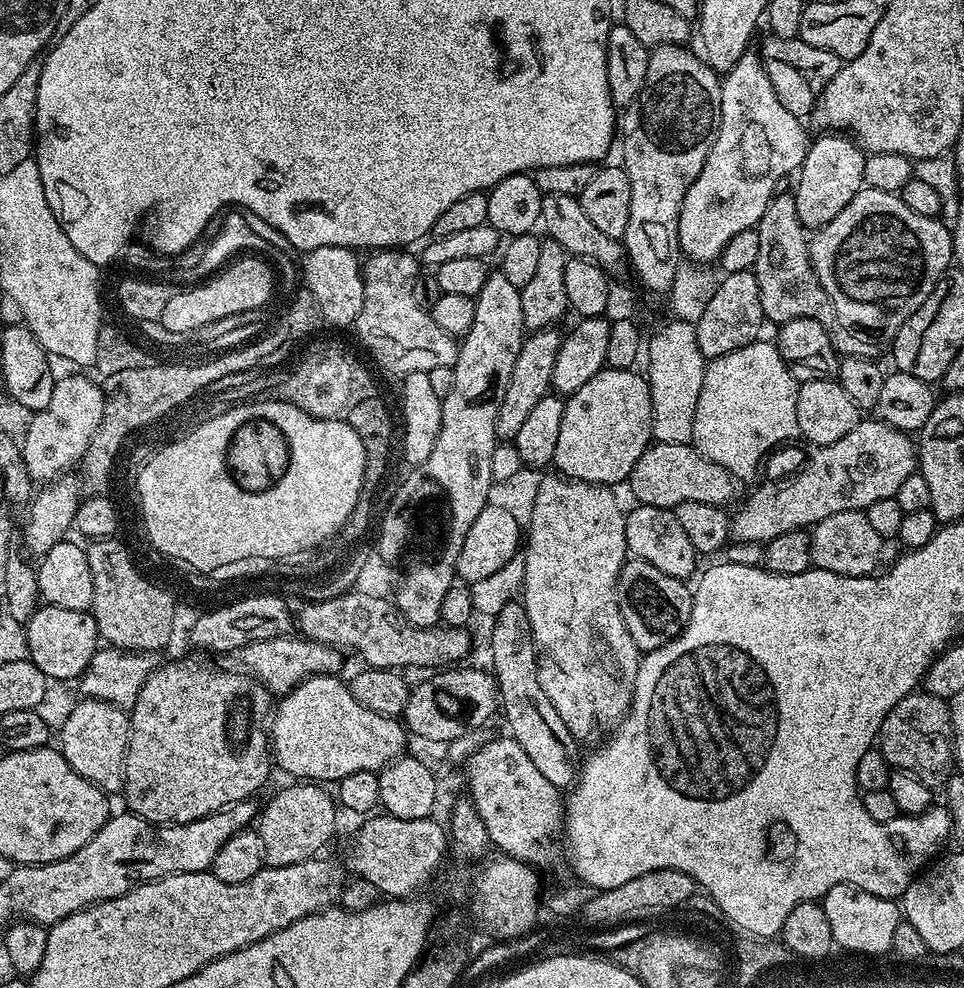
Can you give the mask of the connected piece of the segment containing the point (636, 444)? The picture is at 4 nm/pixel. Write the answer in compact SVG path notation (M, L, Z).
M604 367L594 374L582 390L564 400L562 414L562 430L558 433L558 446L554 449L552 464L559 475L569 480L584 480L587 484L623 485L628 475L634 470L634 462L642 458L642 454L653 443L652 439L652 399L650 386L639 371L630 368Z

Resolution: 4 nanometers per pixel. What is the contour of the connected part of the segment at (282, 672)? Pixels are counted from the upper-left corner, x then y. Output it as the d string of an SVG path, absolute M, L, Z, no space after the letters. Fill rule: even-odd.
M289 634L244 644L223 657L223 667L255 676L269 692L283 694L298 687L308 676L337 675L341 671L339 668L343 666L344 659L345 653L339 648L331 648L329 644L307 639L300 634Z

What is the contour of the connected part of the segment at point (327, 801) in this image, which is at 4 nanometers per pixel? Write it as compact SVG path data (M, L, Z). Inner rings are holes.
M292 782L289 788L274 793L265 808L263 805L259 809L258 831L267 867L294 866L323 853L320 851L336 832L336 812L338 813L333 793L324 788L327 787L316 782Z

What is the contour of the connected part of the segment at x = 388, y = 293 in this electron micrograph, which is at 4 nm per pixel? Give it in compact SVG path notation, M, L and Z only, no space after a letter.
M376 250L362 264L364 277L364 301L361 313L354 323L354 331L360 335L360 340L372 351L372 356L388 372L397 372L400 378L409 376L412 372L429 372L438 370L438 366L451 368L456 363L458 344L453 337L446 334L434 322L429 309L418 306L414 302L414 282L418 275L416 260L408 250Z

